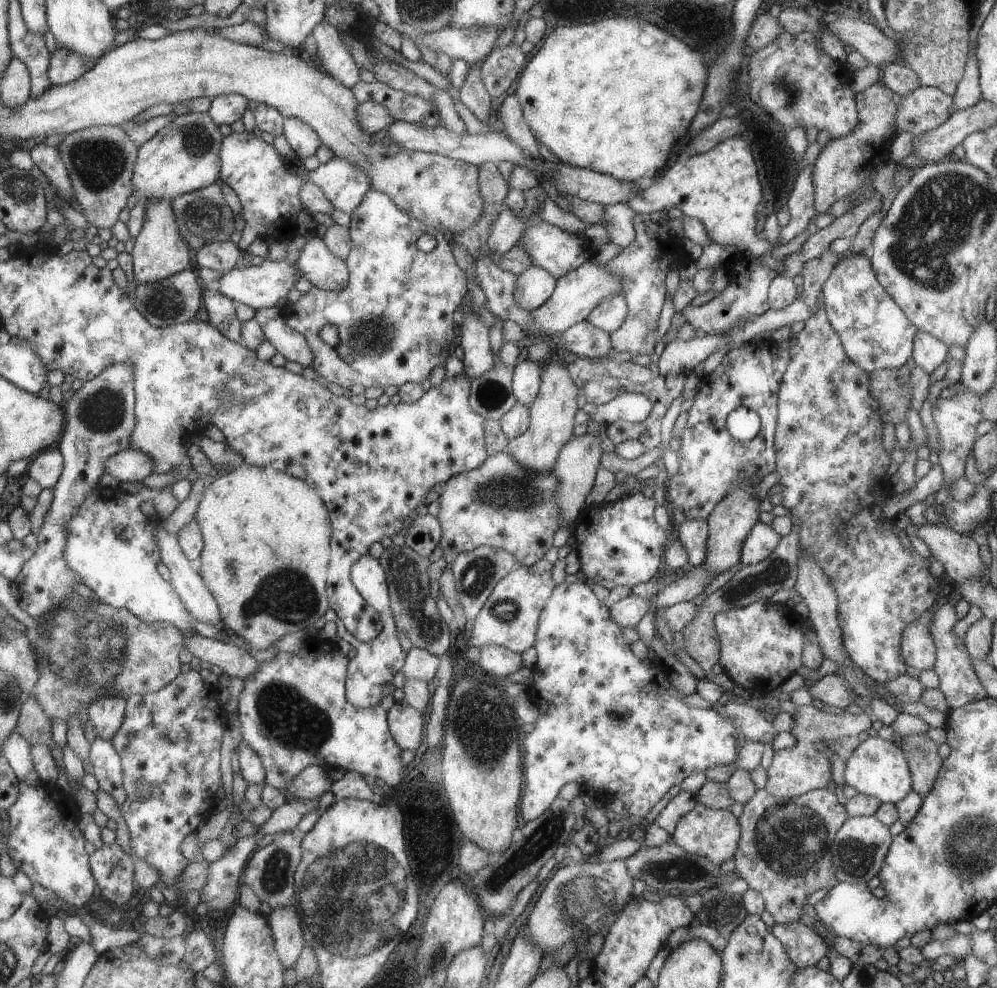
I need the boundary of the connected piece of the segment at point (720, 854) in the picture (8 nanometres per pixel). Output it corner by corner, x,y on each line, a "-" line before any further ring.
699,803
676,822
671,842
681,847
685,852
706,858
714,865
721,867
725,860
732,858
738,847
740,826
737,819
728,809
710,809

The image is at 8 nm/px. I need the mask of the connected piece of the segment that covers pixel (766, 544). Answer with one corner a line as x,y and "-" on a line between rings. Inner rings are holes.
757,521
744,540
741,554
742,564
754,565
769,556
778,545
779,539
779,534
771,529
771,525

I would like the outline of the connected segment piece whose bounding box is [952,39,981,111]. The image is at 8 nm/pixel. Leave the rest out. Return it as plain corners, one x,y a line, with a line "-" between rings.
976,39
975,44
971,53
967,56
966,65
964,66
964,73
956,86
956,91
952,94
952,105
955,111
968,109
973,106
979,99
981,99
980,88
978,87
978,68
976,63
976,58
974,55
976,49

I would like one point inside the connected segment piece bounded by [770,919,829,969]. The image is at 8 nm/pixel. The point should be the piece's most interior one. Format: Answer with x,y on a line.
804,948

